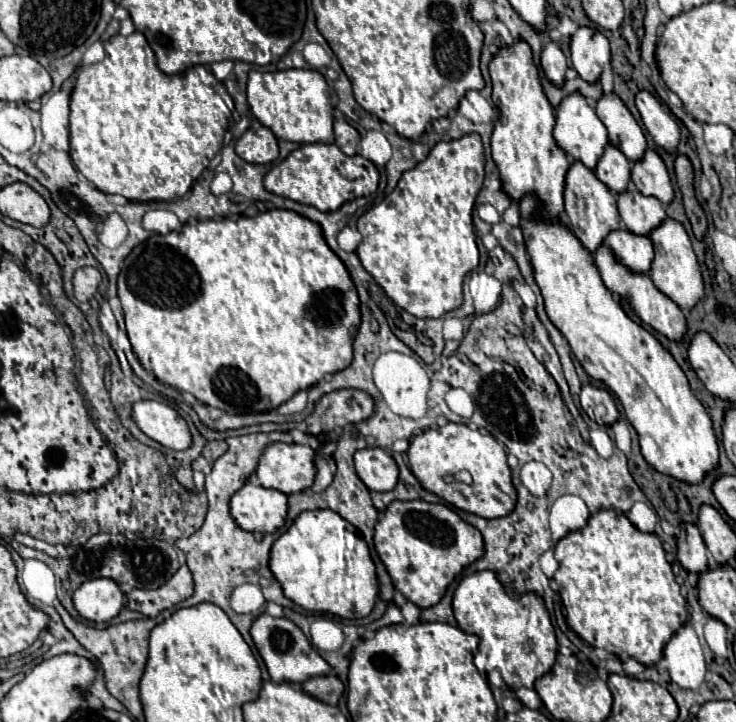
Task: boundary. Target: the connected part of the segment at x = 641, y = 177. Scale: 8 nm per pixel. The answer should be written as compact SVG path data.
M646 150L644 160L632 166L632 182L640 194L654 196L664 206L668 206L674 200L674 190L670 184L668 170L662 158L654 150Z

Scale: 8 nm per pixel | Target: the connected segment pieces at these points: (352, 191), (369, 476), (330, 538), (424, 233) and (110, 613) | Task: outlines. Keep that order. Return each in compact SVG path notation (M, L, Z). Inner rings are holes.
M304 144L292 150L266 178L264 188L276 196L314 206L322 212L336 212L344 202L376 192L380 174L374 164L362 156L346 156L336 144Z
M364 448L354 452L354 468L368 490L388 492L396 486L398 468L394 458L382 448Z
M306 510L298 514L292 526L272 544L270 570L280 582L284 596L308 612L334 614L340 618L364 618L374 608L378 596L378 580L366 542L346 520L342 520L342 516L336 516L332 510Z
M478 134L438 142L424 162L404 172L392 194L358 218L362 244L356 254L364 270L380 284L386 296L416 318L440 318L462 304L462 280L478 266L478 246L472 219L474 200L484 180L484 150Z
M88 580L72 594L74 608L84 620L108 622L124 606L124 594L112 580Z

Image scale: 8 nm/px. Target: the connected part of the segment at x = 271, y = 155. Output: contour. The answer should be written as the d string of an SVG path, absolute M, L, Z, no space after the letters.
M248 128L236 142L236 154L250 164L270 164L278 158L278 140L270 128Z

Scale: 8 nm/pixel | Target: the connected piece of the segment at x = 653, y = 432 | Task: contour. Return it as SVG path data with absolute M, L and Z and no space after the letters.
M528 196L520 204L520 220L548 318L566 336L586 374L604 382L624 404L626 418L638 432L644 460L660 474L686 484L700 484L718 466L718 440L710 416L690 390L686 374L650 332L624 314L614 294L604 288L598 268L576 236L564 224L556 224L556 228L532 224L532 208L536 208L536 200Z

